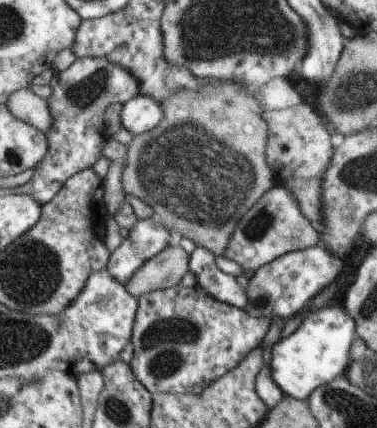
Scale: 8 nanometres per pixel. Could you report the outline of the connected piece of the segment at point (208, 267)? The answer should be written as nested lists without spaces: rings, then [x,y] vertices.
[[[194,245],[188,259],[188,271],[196,275],[200,288],[217,301],[242,310],[250,303],[245,289],[235,281],[235,277],[215,267],[214,255],[208,249]]]

